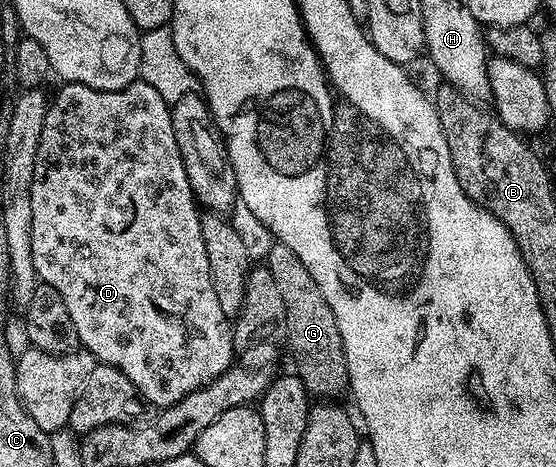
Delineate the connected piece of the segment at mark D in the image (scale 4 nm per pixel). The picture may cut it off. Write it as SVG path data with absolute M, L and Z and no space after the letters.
M142 79L134 81L129 87L117 91L97 91L85 87L76 81L60 84L59 94L50 98L45 127L41 127L41 143L37 147L37 163L33 167L33 183L31 184L31 206L33 207L33 267L36 278L42 284L53 287L64 300L69 311L79 345L90 353L100 365L110 365L113 369L127 376L127 382L135 388L144 402L151 401L158 407L177 405L185 395L197 391L213 379L221 376L231 368L233 358L233 325L221 311L217 303L216 292L209 273L209 262L206 259L205 241L201 235L201 211L197 206L195 192L191 190L189 179L185 175L185 167L181 159L181 151L177 139L173 135L171 122L171 106L149 83Z

